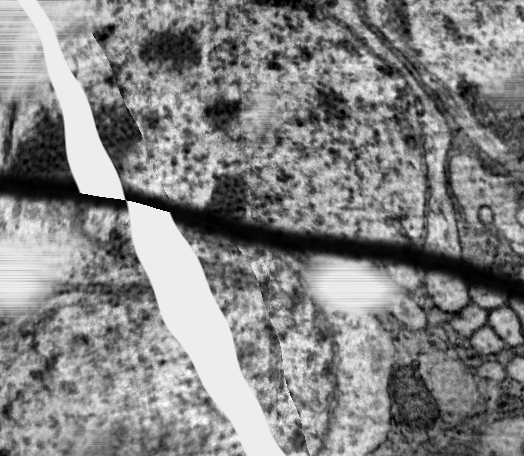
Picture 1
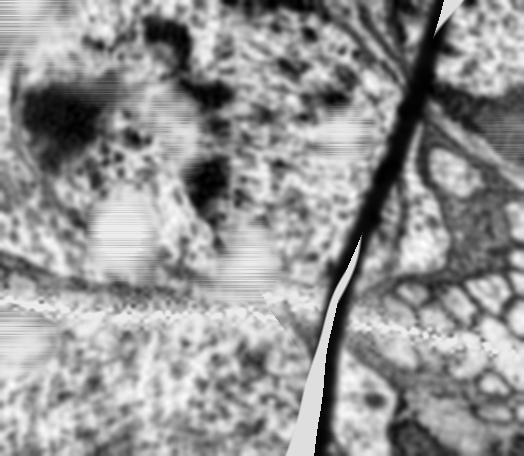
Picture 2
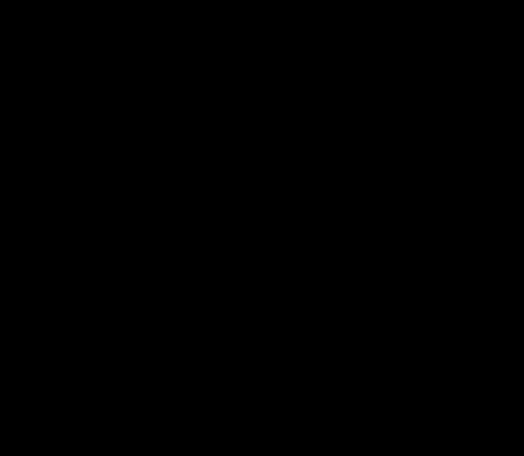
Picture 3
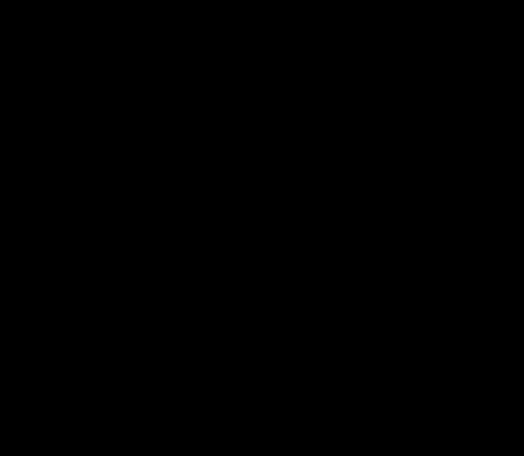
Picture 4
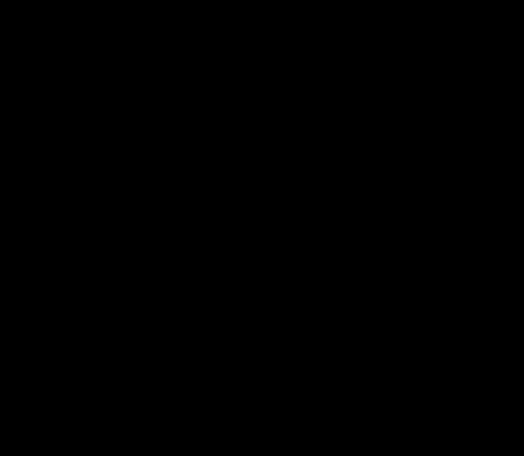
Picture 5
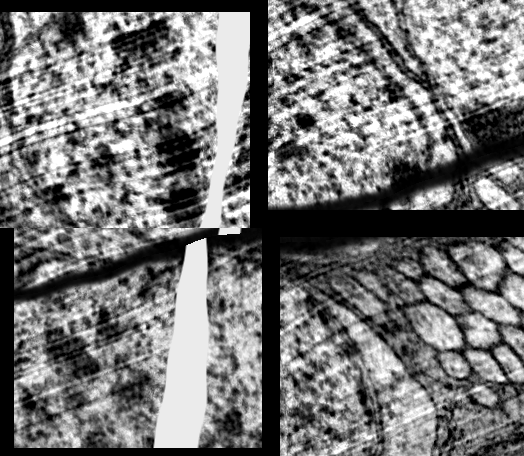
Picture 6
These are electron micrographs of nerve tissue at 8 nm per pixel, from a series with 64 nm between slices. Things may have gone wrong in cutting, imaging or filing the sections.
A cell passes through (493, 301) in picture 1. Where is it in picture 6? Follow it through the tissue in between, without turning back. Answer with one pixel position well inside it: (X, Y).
(481, 333)

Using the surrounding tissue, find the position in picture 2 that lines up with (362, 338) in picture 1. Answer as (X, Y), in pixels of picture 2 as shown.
(347, 384)

